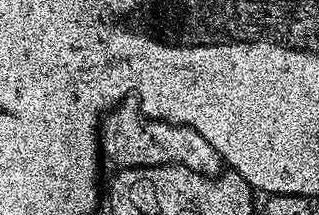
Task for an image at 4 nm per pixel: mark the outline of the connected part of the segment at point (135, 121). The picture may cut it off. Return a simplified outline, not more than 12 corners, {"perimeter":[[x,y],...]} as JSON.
{"perimeter":[[116,104],[100,124],[113,168],[181,163],[218,175],[218,149],[193,127]]}

